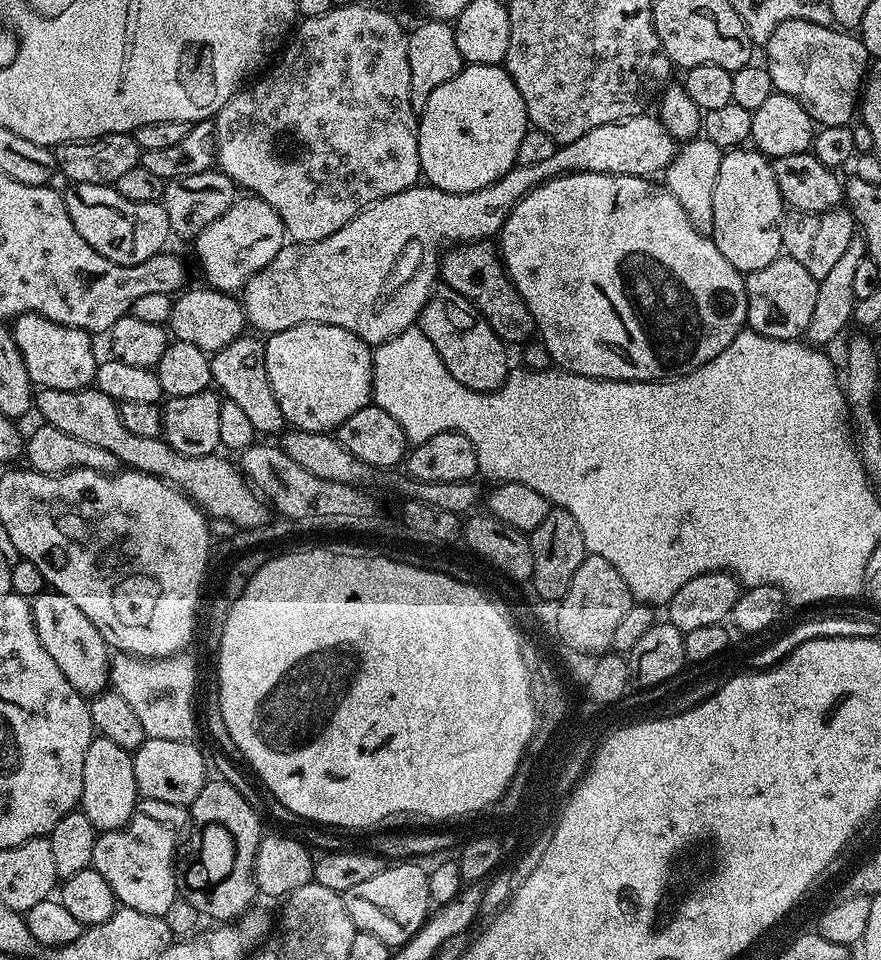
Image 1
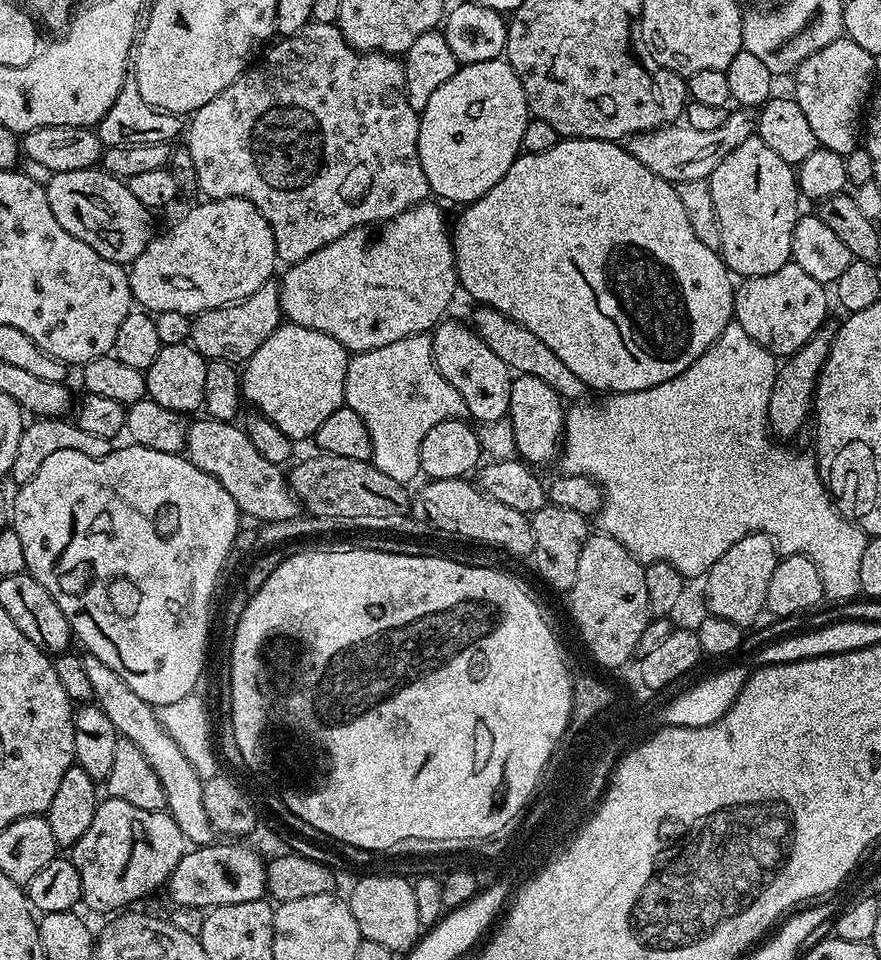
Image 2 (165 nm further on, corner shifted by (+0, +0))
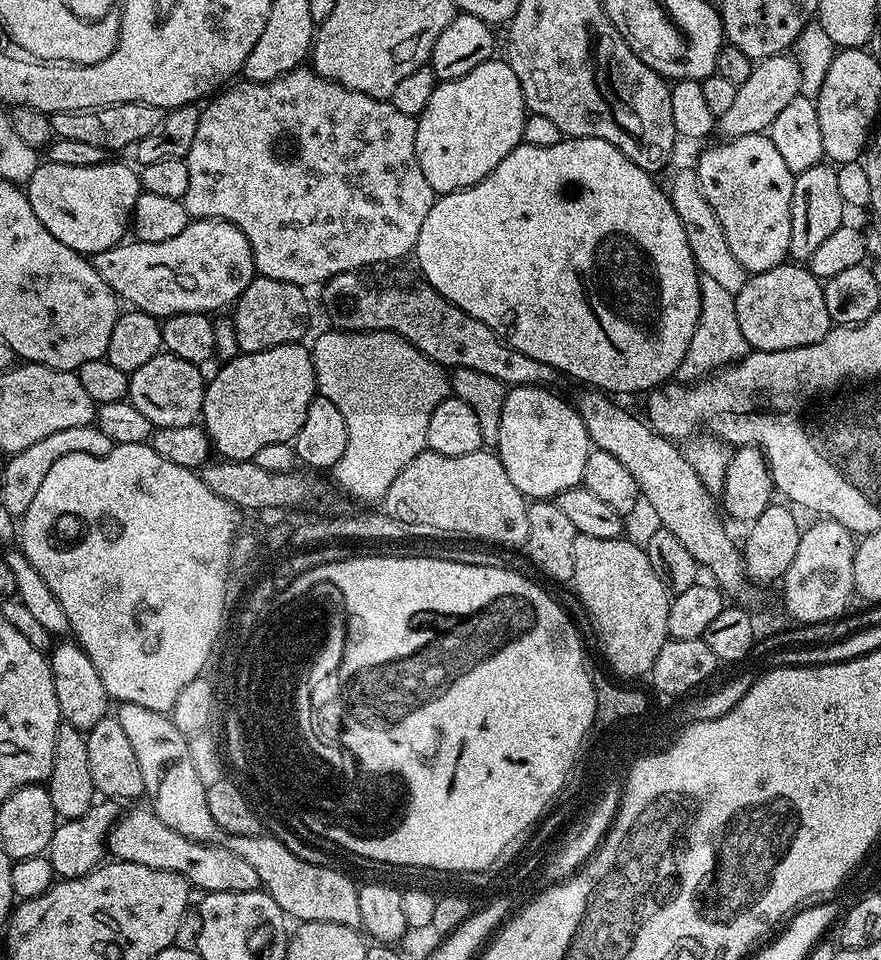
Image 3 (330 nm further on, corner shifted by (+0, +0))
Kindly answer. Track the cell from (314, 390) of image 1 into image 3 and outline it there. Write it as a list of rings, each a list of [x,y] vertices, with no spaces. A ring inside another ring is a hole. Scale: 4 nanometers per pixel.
[[[303,343],[245,352],[223,361],[219,367],[204,390],[202,427],[223,459],[250,460],[262,446],[295,441],[306,410],[318,395],[312,354]]]

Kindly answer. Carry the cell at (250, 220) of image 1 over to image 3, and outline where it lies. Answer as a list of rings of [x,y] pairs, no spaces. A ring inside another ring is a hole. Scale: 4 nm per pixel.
[[[192,220],[175,238],[165,242],[142,243],[130,240],[116,244],[112,248],[95,253],[92,264],[101,274],[102,280],[127,302],[133,309],[148,313],[157,318],[167,318],[174,313],[215,313],[224,306],[235,303],[246,286],[256,275],[256,263],[253,262],[253,251],[246,241],[246,236],[238,226],[225,220]]]

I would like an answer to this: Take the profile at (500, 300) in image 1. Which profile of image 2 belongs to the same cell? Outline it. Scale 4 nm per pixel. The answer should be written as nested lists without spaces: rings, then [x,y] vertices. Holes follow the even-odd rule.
[[[476,306],[473,309],[472,320],[470,319],[471,327],[480,335],[482,342],[486,342],[486,346],[490,346],[490,350],[494,350],[494,354],[498,354],[498,358],[502,358],[502,362],[506,362],[506,366],[511,368],[513,373],[534,374],[534,378],[542,378],[542,382],[546,382],[546,386],[554,389],[565,401],[580,402],[585,399],[586,389],[582,378],[574,375],[557,358],[554,350],[550,350],[550,346],[546,346],[546,342],[542,342],[542,338],[530,334],[530,330],[526,330],[526,326],[514,322],[498,310],[483,306]]]

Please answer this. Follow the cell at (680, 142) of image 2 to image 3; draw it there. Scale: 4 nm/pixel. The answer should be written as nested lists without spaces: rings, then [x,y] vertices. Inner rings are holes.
[[[788,54],[771,56],[765,60],[757,60],[752,65],[750,78],[736,85],[734,102],[726,114],[718,117],[719,131],[724,131],[725,137],[745,136],[746,134],[767,133],[772,127],[774,118],[794,98],[800,95],[800,66],[799,62]]]

